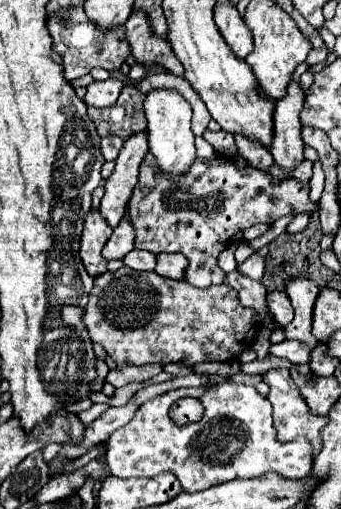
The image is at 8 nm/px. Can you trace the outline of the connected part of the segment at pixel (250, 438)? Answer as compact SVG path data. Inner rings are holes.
M219 383L219 385L209 385L209 387L181 387L167 391L163 395L157 395L143 403L135 417L119 427L111 437L109 437L109 447L107 447L107 463L111 469L111 475L129 479L129 477L155 477L161 473L171 471L179 483L181 489L187 493L197 493L233 479L255 479L263 477L267 473L277 473L285 479L303 479L313 465L311 457L311 445L303 437L295 441L279 441L277 431L273 427L273 417L271 417L271 403L267 397L259 395L255 387L251 385L237 385L237 383ZM183 397L195 397L205 405L203 419L197 423L187 423L187 425L177 425L169 417L169 409L175 401Z

